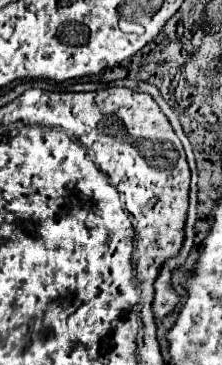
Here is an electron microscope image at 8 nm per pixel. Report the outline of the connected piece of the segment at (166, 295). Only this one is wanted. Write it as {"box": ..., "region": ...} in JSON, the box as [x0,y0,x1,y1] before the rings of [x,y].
{"box":[152,254,188,318],"region":[[[180,254],[178,258],[168,260],[166,266],[162,268],[162,272],[160,272],[160,276],[158,276],[156,284],[154,284],[154,286],[156,286],[156,298],[154,298],[154,304],[152,304],[156,318],[164,318],[166,314],[170,314],[170,312],[176,308],[180,296],[174,292],[170,278],[172,278],[172,272],[178,270],[178,268],[186,262],[186,258],[188,258],[188,256]]]}

